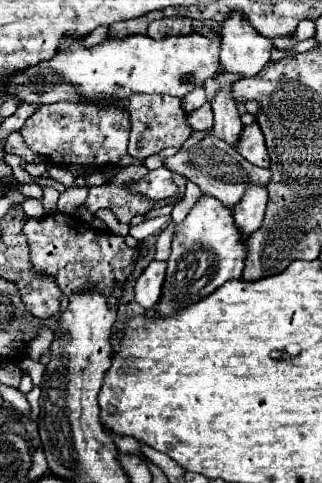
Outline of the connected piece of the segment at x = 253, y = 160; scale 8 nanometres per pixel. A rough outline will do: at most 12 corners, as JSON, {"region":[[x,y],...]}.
{"region":[[242,128],[236,148],[250,164],[268,168],[262,130]]}

